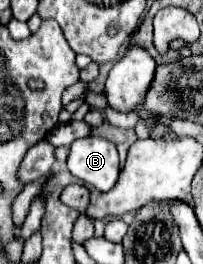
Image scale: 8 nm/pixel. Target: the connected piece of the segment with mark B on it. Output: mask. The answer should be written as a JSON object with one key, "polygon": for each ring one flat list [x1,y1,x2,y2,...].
{"polygon":[[102,137,74,141,68,155,68,171,98,191,110,191,120,175,116,145]]}

